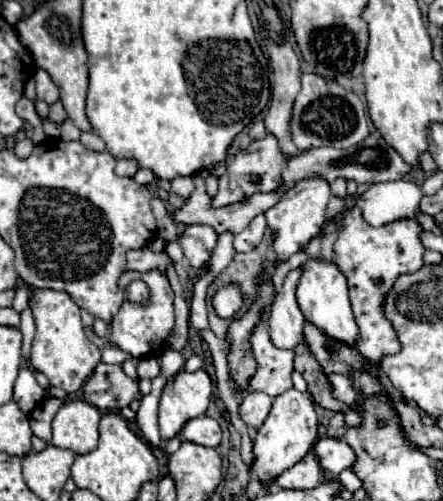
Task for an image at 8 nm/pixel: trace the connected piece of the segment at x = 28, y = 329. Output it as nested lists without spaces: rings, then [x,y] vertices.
[[[29,307],[21,313],[21,327],[19,329],[23,333],[23,359],[27,359],[29,351],[31,351],[31,341],[35,335],[35,319],[33,319],[33,313]]]

